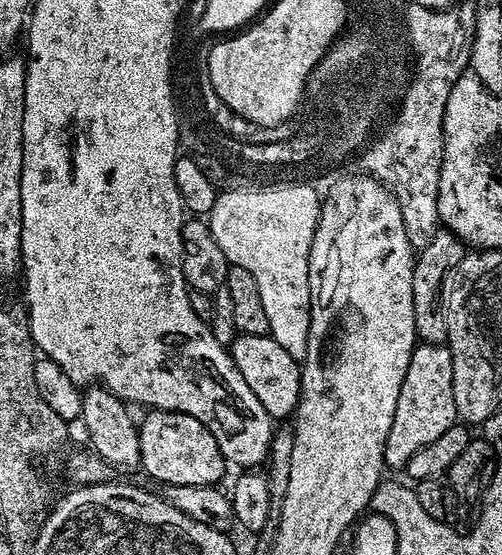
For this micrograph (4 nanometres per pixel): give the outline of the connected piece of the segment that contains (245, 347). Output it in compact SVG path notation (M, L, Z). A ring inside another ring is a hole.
M238 335L228 346L228 352L236 371L240 371L244 383L248 383L248 391L260 401L260 407L264 407L267 415L272 419L289 418L298 407L302 382L302 371L296 358L288 355L288 351L269 335Z

